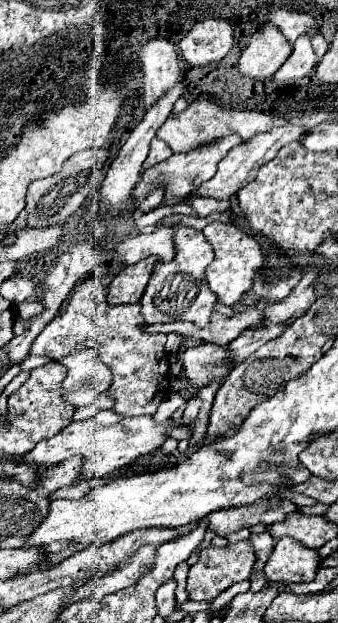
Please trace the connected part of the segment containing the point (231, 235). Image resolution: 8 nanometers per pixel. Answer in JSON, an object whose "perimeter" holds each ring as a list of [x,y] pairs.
{"perimeter":[[[211,223],[203,229],[203,235],[205,235],[205,239],[209,241],[209,245],[213,247],[213,253],[215,253],[215,261],[205,271],[209,289],[217,295],[217,299],[223,305],[235,305],[235,303],[241,301],[241,297],[253,285],[253,279],[255,279],[257,271],[261,271],[261,265],[263,265],[261,245],[257,243],[257,239],[243,233],[241,229],[237,229],[231,223]]]}

